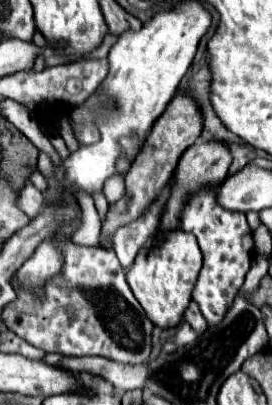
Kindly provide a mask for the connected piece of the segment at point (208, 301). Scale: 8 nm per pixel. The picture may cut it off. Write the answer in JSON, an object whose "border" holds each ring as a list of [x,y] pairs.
{"border":[[[215,190],[197,192],[197,196],[191,196],[181,214],[181,230],[191,232],[203,252],[203,268],[193,290],[193,300],[199,304],[199,310],[209,326],[219,324],[233,306],[235,294],[243,286],[245,274],[251,268],[255,256],[253,232],[245,220],[245,214],[229,212],[217,204]]]}

